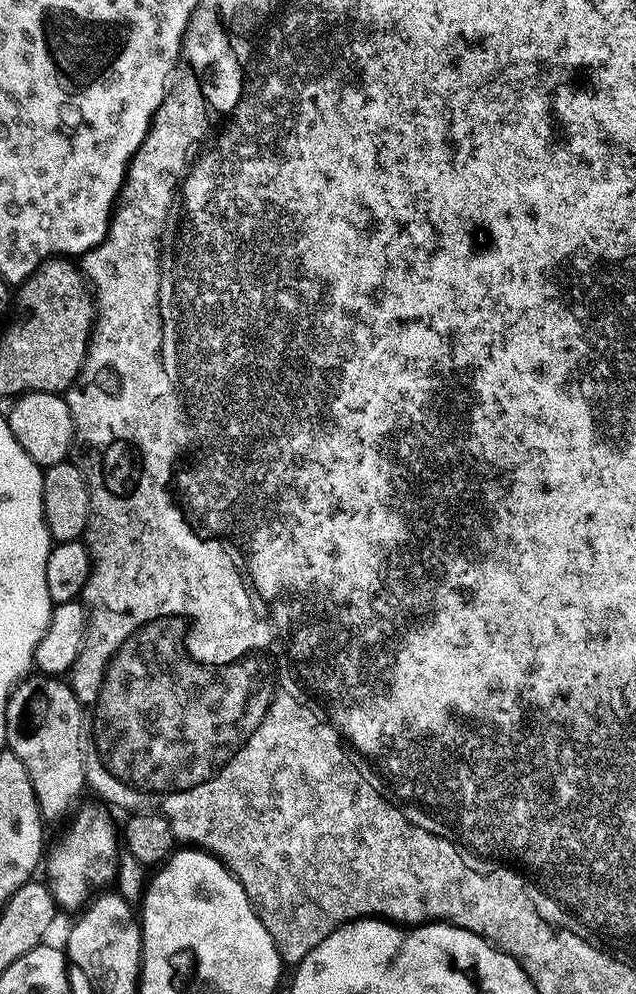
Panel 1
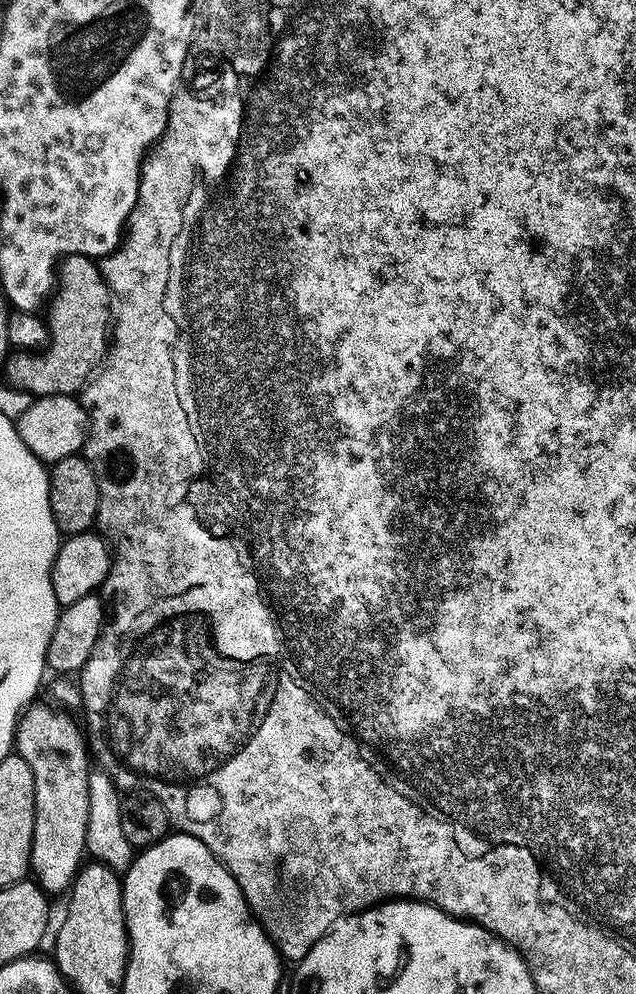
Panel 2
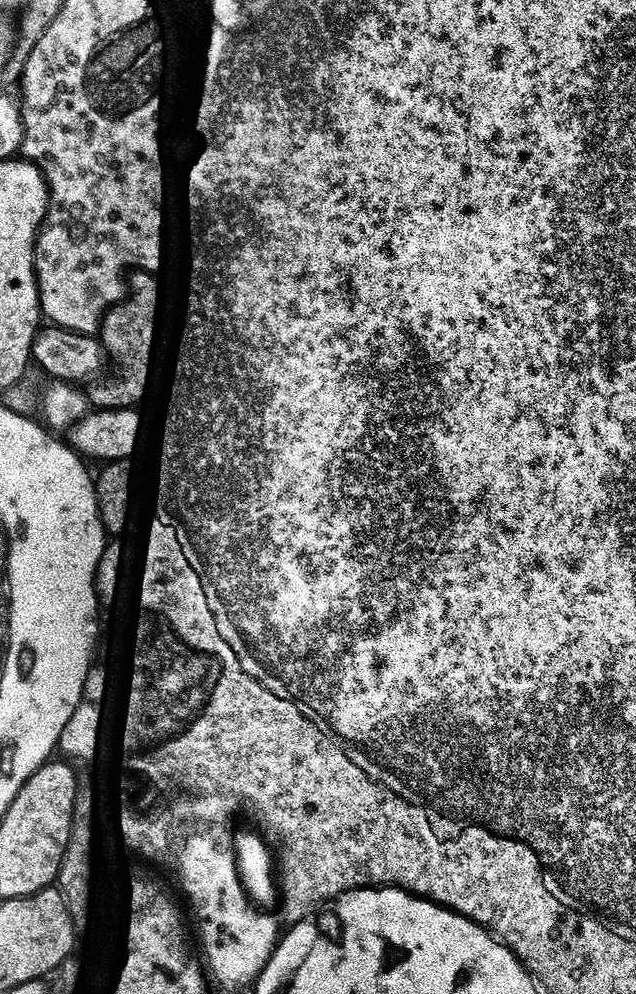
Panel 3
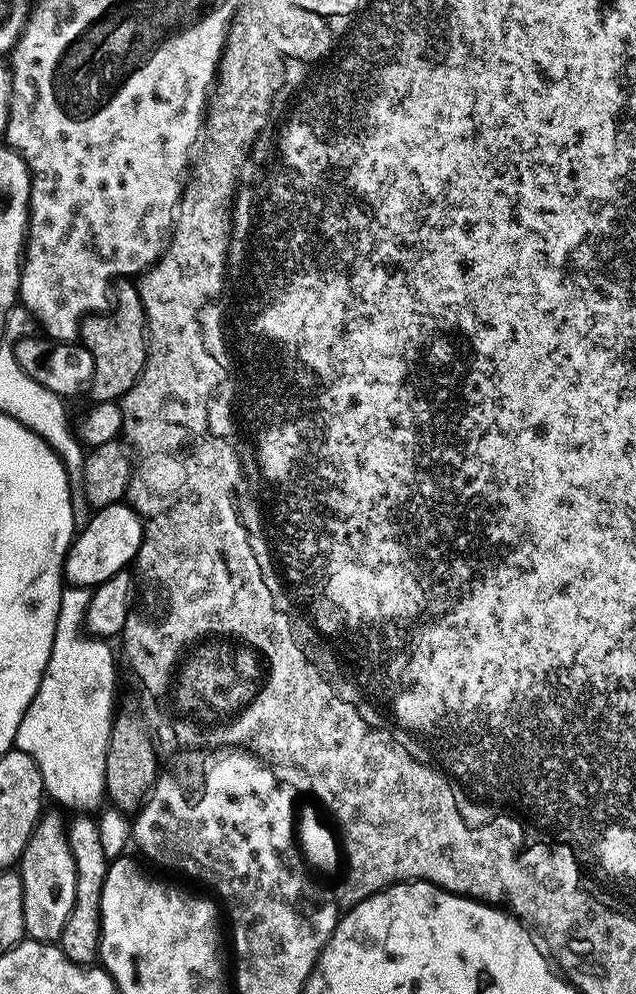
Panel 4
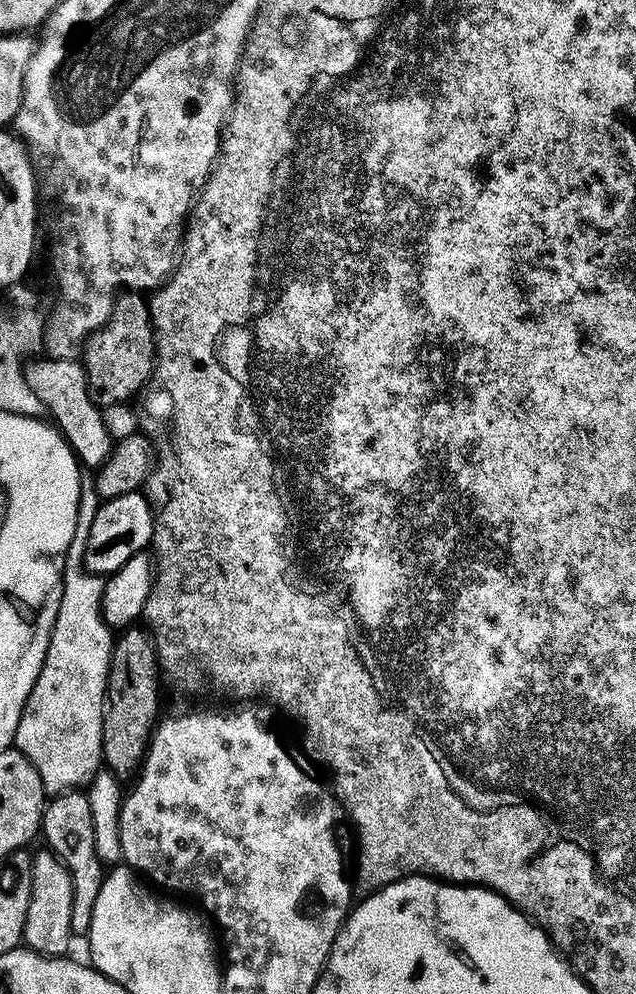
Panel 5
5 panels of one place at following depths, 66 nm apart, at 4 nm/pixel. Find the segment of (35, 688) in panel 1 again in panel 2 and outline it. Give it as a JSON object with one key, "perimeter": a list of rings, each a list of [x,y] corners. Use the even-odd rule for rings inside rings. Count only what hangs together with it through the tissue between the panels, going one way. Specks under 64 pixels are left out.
{"perimeter":[[[27,709],[20,719],[16,731],[16,752],[30,766],[35,776],[35,832],[32,839],[31,871],[44,891],[50,896],[64,895],[75,883],[86,856],[87,826],[91,822],[93,795],[90,789],[92,766],[88,748],[79,726],[69,713],[56,710]]]}

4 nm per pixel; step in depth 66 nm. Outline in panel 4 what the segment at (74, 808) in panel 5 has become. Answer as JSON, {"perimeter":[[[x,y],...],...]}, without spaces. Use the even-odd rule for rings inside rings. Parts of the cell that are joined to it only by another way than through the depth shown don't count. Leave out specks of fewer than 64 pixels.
{"perimeter":[[[77,815],[76,821],[67,825],[70,850],[77,866],[77,902],[74,912],[66,922],[62,947],[76,964],[92,966],[100,958],[100,919],[102,918],[102,890],[106,890],[106,874],[110,861],[102,848],[99,823],[91,815]]]}

